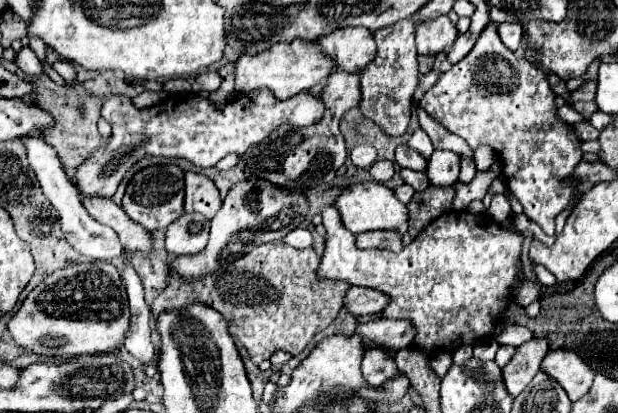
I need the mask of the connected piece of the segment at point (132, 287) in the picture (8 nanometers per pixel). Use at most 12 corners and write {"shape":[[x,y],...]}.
{"shape":[[129,261],[121,279],[129,295],[131,331],[125,349],[145,365],[155,359],[151,309]]}

